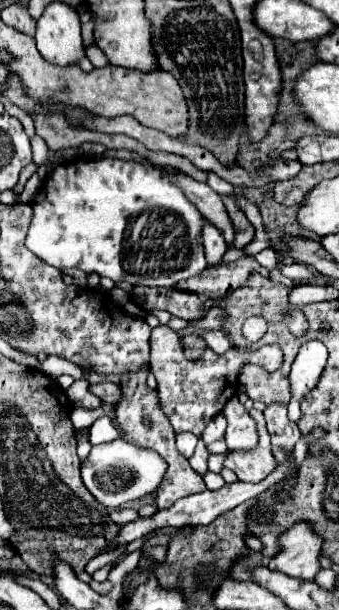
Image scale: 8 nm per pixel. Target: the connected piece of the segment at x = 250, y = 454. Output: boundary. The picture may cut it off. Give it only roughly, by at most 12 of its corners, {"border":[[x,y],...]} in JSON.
{"border":[[252,408],[259,443],[231,451],[225,467],[245,483],[271,473],[271,445],[263,412]]}

